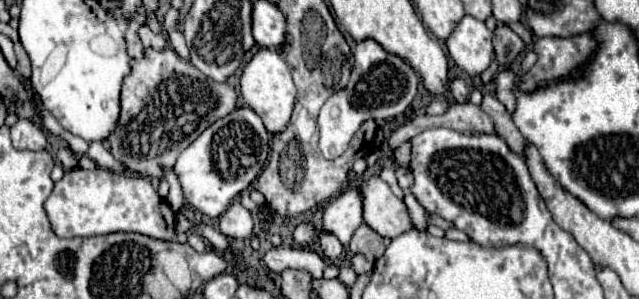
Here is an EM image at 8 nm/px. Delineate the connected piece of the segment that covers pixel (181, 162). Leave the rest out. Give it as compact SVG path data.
M238 108L232 114L216 120L194 140L176 160L174 174L184 190L184 198L210 218L222 216L232 200L250 186L260 174L268 156L268 132L250 108Z

